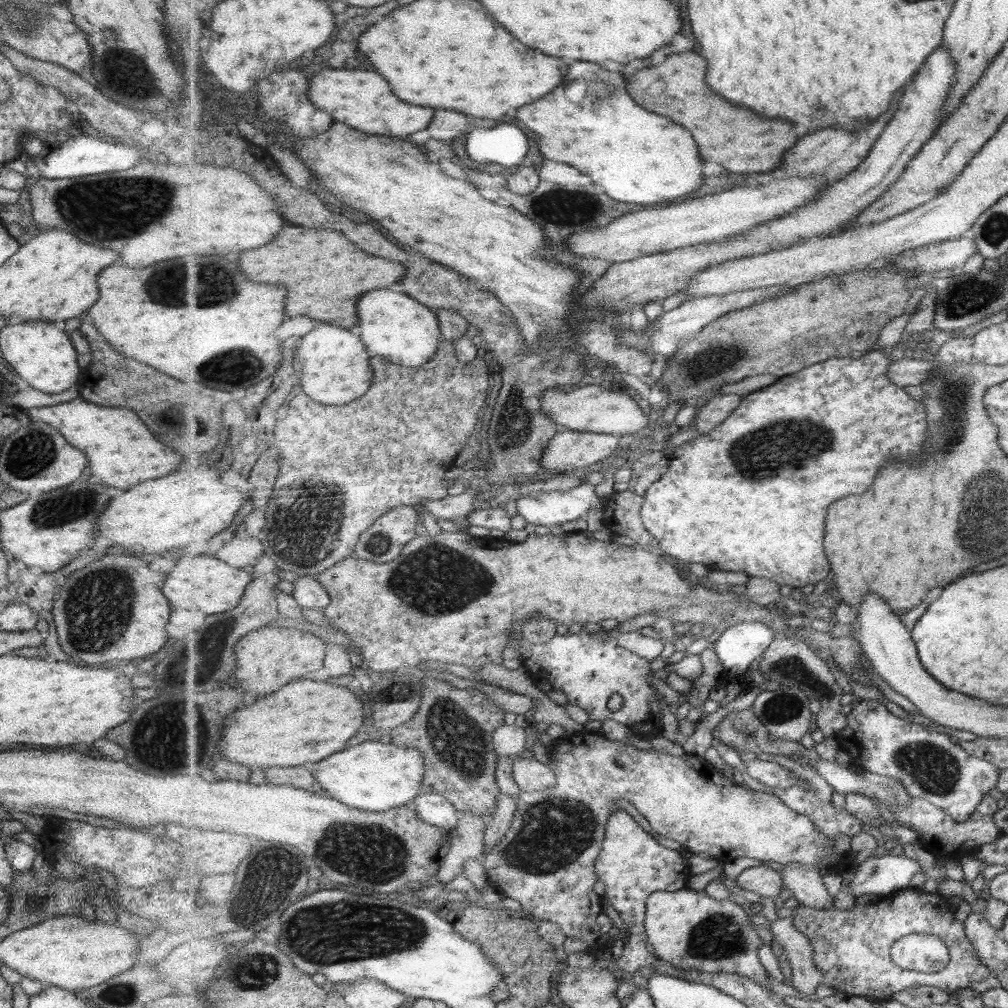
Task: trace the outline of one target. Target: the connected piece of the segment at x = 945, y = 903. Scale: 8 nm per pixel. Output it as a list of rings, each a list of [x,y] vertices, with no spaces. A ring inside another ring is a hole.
[[[906,889],[868,906],[857,905],[855,910],[820,910],[802,904],[793,910],[792,924],[809,937],[816,967],[825,973],[823,985],[837,992],[884,1002],[903,990],[921,986],[937,986],[953,994],[991,975],[988,967],[980,962],[976,946],[968,939],[965,925],[955,918],[955,908],[949,898],[938,892]],[[913,933],[932,934],[946,941],[950,961],[942,971],[917,972],[901,968],[893,962],[893,945]]]

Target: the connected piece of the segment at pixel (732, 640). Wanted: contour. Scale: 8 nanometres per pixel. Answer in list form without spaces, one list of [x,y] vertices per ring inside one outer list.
[[[742,622],[728,627],[717,639],[715,654],[724,669],[724,676],[736,677],[765,653],[777,636],[764,622]]]

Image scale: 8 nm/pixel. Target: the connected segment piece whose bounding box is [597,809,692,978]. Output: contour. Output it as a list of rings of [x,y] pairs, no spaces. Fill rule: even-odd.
[[[621,809],[613,814],[613,818],[609,818],[604,849],[597,860],[597,877],[606,888],[604,899],[613,906],[626,926],[625,948],[615,966],[624,977],[636,978],[643,966],[657,960],[655,954],[647,951],[647,943],[650,942],[646,930],[648,898],[657,891],[688,888],[692,874],[688,870],[687,859],[677,850],[661,846],[639,826],[633,816]]]

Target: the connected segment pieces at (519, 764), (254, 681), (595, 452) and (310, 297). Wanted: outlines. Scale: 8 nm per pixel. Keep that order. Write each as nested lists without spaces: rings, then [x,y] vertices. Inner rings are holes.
[[[532,754],[514,760],[512,775],[521,790],[529,793],[555,788],[558,783],[555,771],[534,759]]]
[[[290,624],[283,627],[263,627],[252,630],[237,643],[238,662],[229,682],[241,682],[253,690],[259,698],[265,698],[273,690],[277,692],[285,684],[304,679],[307,674],[324,668],[327,643],[310,631],[295,629]]]
[[[561,429],[544,450],[540,464],[550,475],[583,472],[588,466],[617,453],[621,441],[620,436],[613,434]]]
[[[287,224],[267,246],[241,254],[241,270],[255,282],[283,284],[289,290],[289,316],[306,314],[319,323],[356,330],[360,324],[357,298],[375,288],[396,288],[408,267],[396,260],[365,254],[341,232]]]

